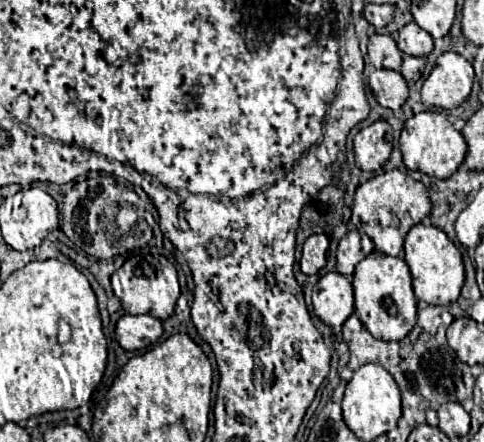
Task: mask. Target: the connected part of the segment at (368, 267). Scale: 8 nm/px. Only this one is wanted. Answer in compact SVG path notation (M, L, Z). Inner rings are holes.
M373 251L355 267L353 289L355 289L355 313L375 339L401 341L415 327L417 299L413 293L411 273L405 259Z

